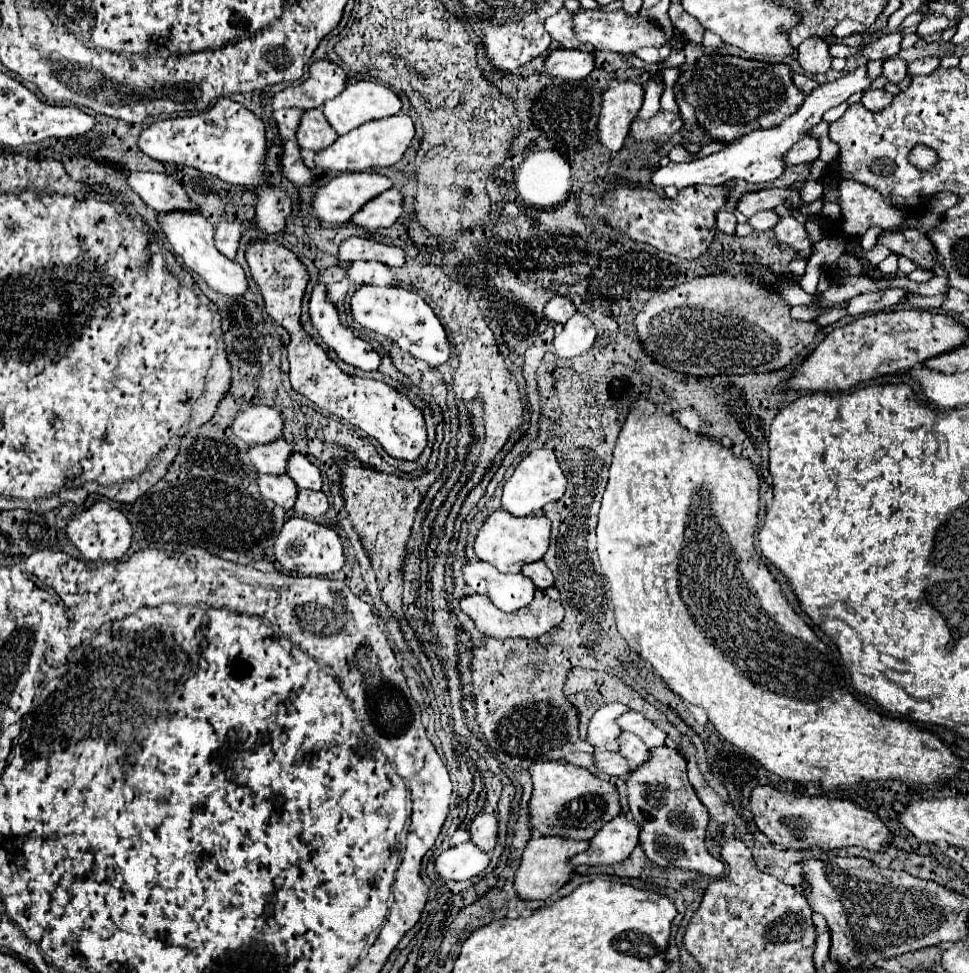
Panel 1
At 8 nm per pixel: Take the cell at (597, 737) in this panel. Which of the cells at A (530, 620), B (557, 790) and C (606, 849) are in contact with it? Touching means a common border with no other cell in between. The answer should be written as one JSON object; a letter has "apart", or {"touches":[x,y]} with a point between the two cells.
{"A":"apart","B":"apart","C":"apart"}

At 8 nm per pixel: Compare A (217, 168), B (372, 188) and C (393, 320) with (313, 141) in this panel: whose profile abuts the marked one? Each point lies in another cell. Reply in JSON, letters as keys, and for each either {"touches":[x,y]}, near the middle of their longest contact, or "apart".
{"A":"apart","B":"apart","C":"apart"}

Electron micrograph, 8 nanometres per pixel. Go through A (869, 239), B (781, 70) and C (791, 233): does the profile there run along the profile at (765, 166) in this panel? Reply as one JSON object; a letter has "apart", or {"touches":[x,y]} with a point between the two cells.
{"A":"apart","B":{"touches":[772,126]},"C":"apart"}

